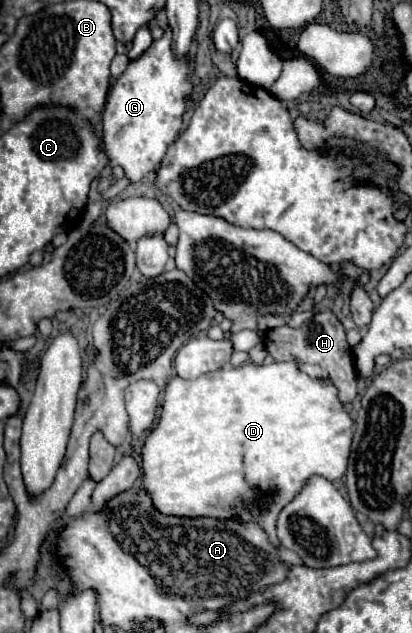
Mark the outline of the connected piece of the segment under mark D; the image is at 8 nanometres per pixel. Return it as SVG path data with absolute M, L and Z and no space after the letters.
M287 361L287 363L269 363L269 365L241 365L241 367L223 367L217 369L213 373L205 373L197 379L181 379L179 375L171 377L171 381L165 387L163 393L163 405L161 405L161 419L159 423L149 431L143 449L141 449L141 471L143 471L143 481L141 487L143 491L147 491L147 495L153 501L153 507L163 513L163 515L173 515L173 517L213 517L213 519L221 519L221 521L229 521L229 519L237 519L241 523L255 523L259 525L267 537L269 543L279 551L281 559L285 563L291 565L301 565L301 559L281 547L277 535L275 535L275 523L279 513L283 511L285 505L289 505L299 491L305 487L305 483L313 477L325 477L327 481L337 481L343 477L345 469L347 469L347 459L349 459L349 447L351 447L351 437L353 437L353 421L351 415L347 411L347 407L341 405L341 401L337 401L337 389L333 389L333 385L329 381L315 381L311 377L307 377L305 373L301 373L295 365L295 361Z

